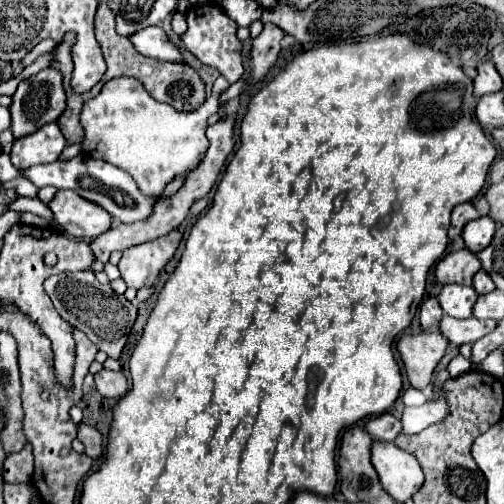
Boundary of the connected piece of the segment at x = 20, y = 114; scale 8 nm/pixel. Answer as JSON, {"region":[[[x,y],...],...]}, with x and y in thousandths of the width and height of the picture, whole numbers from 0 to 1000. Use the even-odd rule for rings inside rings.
{"region":[[[89,135],[77,147],[38,163],[34,183],[26,187],[26,206],[22,206],[22,230],[26,230],[22,258],[30,274],[65,266],[65,258],[77,258],[89,242],[105,242],[121,230],[121,222],[129,218],[129,179],[121,159],[125,151],[113,135]]]}

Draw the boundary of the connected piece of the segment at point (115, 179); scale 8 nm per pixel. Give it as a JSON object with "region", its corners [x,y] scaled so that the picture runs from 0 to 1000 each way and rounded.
{"region":[[[149,310],[133,321],[105,321],[105,325],[77,325],[77,329],[62,329],[54,337],[54,353],[73,369],[73,373],[85,373],[85,369],[109,369],[117,377],[125,373],[141,373],[149,377],[157,389],[196,405],[200,413],[208,413],[224,433],[232,433],[236,440],[244,444],[264,444],[264,440],[280,440],[280,437],[292,437],[300,425],[304,425],[304,409],[319,397],[319,393],[339,393],[363,365],[367,365],[367,353],[371,349],[351,349],[343,361],[335,361],[335,369],[327,369],[323,385],[319,389],[288,389],[280,385],[280,377],[272,373],[272,365],[264,361],[264,353],[216,325],[216,321],[204,321],[204,317],[188,317],[188,313],[169,313],[169,310]]]}

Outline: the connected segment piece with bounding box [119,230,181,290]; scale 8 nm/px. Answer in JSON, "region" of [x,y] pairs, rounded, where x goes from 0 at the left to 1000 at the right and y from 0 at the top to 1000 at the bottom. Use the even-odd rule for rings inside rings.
{"region":[[[347,456],[327,472],[312,472],[312,480],[288,480],[280,488],[264,488],[244,500],[236,536],[240,552],[256,571],[284,571],[300,567],[327,524],[343,512],[351,488],[359,480],[359,464]]]}

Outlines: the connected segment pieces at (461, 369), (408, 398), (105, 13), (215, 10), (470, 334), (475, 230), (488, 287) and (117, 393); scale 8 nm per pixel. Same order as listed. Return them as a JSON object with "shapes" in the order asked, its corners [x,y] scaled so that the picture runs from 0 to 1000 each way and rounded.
{"shapes":[[[[915,702],[891,718],[891,738],[897,750],[909,748],[933,734],[937,722],[933,714],[923,712]]],[[[823,770],[804,774],[796,790],[800,790],[804,806],[831,806],[831,802],[839,802],[839,798],[847,794],[847,790],[843,790],[843,782],[839,782],[839,778],[831,778],[831,774],[823,774]]],[[[200,4],[196,16],[192,16],[192,28],[188,28],[188,71],[192,71],[196,87],[200,87],[200,99],[204,99],[204,111],[208,111],[208,123],[212,123],[212,143],[200,155],[204,167],[216,155],[268,151],[272,159],[280,159],[288,179],[308,198],[339,206],[339,210],[347,210],[351,218],[363,218],[363,222],[391,218],[407,202],[407,167],[403,167],[403,159],[395,155],[395,147],[379,131],[319,123],[319,119],[292,115],[292,111],[276,107],[256,75],[240,75],[236,67],[228,67],[228,48],[216,44],[216,32],[228,32],[228,28],[220,24],[220,16],[212,8]]],[[[399,8],[399,12],[379,12],[371,24],[371,63],[359,71],[367,95],[387,107],[403,127],[431,135],[454,167],[470,163],[482,151],[482,115],[478,115],[478,83],[466,71],[470,48],[458,36],[446,36],[438,28],[438,16],[431,8]]],[[[879,627],[871,639],[871,655],[875,663],[899,683],[899,687],[915,687],[915,683],[938,683],[950,671],[958,671],[958,663],[970,663],[974,655],[982,655],[986,639],[982,635],[950,635],[950,631],[923,631],[923,635],[907,635],[895,627]]],[[[958,429],[958,433],[946,433],[938,440],[931,440],[919,456],[919,476],[923,476],[923,488],[935,496],[935,500],[954,500],[958,492],[966,492],[974,484],[974,472],[982,464],[982,440],[974,429]]],[[[950,536],[938,552],[938,571],[946,575],[946,583],[970,583],[970,579],[982,575],[982,563],[962,536]]],[[[200,734],[188,742],[188,770],[204,790],[240,790],[252,782],[252,750],[240,738]]]]}

